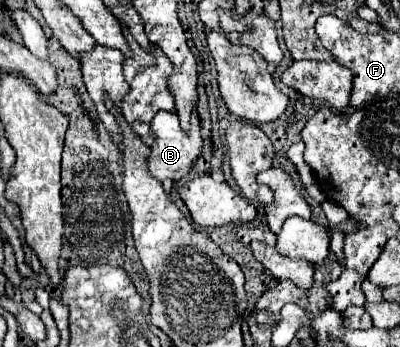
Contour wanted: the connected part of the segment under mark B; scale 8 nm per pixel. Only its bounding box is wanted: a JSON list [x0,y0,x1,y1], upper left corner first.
[148,110,202,180]

